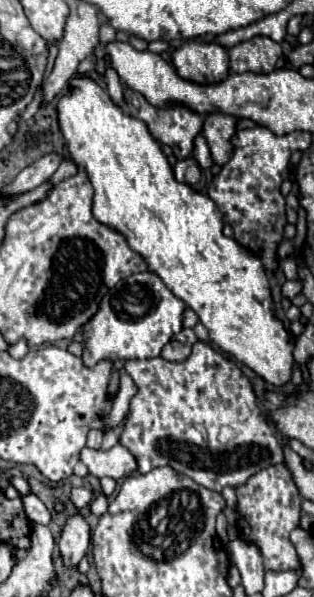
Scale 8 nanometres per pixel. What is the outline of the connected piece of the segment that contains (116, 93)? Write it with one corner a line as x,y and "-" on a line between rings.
107,68
107,72
105,72
105,82
107,82
107,92
109,92
109,96
111,96
111,100
117,104
117,106
123,106
125,104
125,98
123,98
123,84
119,82
119,76
117,76
117,72
115,70
111,70
111,68

